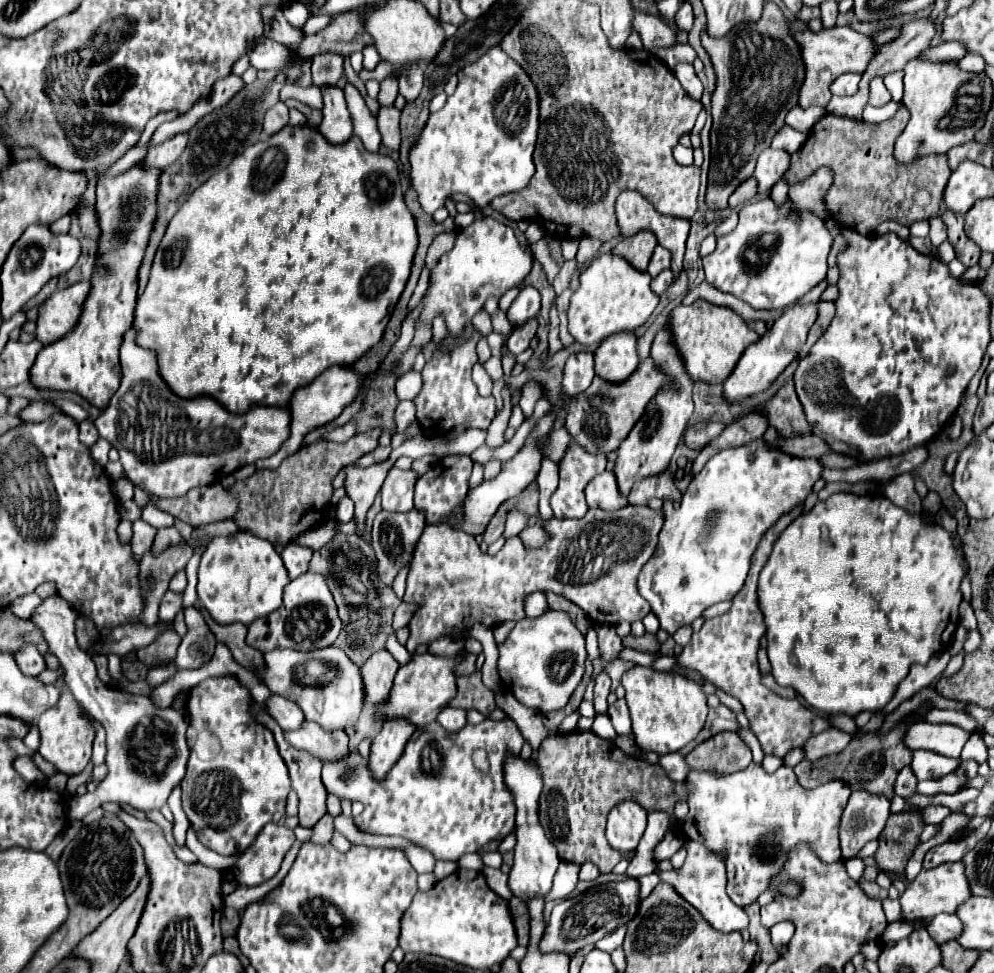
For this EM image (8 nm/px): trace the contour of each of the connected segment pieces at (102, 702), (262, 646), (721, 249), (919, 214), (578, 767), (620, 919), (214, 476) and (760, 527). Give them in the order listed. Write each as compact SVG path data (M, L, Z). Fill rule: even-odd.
M58 595L40 603L32 615L32 623L42 631L44 639L50 645L50 651L60 659L64 667L64 681L76 701L106 729L106 767L108 775L98 783L94 793L86 793L78 799L72 799L68 805L68 817L84 819L92 809L104 805L106 801L124 803L140 811L162 809L170 791L182 781L188 761L186 745L186 727L188 713L186 709L158 709L152 705L146 695L132 695L108 687L96 677L96 667L86 651L82 651L74 637L74 619L78 617L76 609Z
M306 571L304 575L290 581L284 589L284 605L266 617L258 617L248 625L246 643L262 653L274 649L296 649L314 651L332 645L342 631L342 621L338 617L338 607L326 585L326 579L318 573Z
M768 197L758 203L746 203L740 209L738 227L730 235L718 239L716 251L712 255L706 255L702 259L702 265L706 281L716 289L732 293L754 309L772 309L772 303L776 303L776 309L784 309L826 277L826 257L830 245L832 235L824 227L822 219L818 219L810 211L804 211L804 225L796 225L786 213L778 211L774 201ZM765 233L774 237L774 253L768 255L766 263L758 261L750 265L744 257L744 251L751 241L756 243L756 238Z
M826 113L810 131L806 143L798 153L792 153L790 169L784 173L788 185L796 185L808 179L818 167L834 171L834 183L828 187L824 201L826 209L838 225L848 225L858 233L874 233L882 221L896 221L912 225L914 221L928 219L938 213L938 203L950 177L948 157L930 155L918 157L910 165L896 165L892 157L896 141L896 117L882 123L866 123L850 117L838 117ZM926 191L930 201L926 205L916 203L916 193Z
M570 731L570 733L558 733L546 737L538 749L538 765L542 765L542 773L544 773L540 813L542 813L542 827L546 829L546 835L550 837L550 841L556 843L558 855L564 861L572 861L580 865L592 861L594 865L598 865L600 873L610 873L620 859L628 857L631 861L635 855L635 851L626 855L618 853L616 849L610 847L610 843L604 837L606 817L612 811L612 807L616 807L620 801L636 801L648 813L652 811L668 813L670 829L674 829L678 823L678 819L674 817L674 805L678 801L688 801L688 781L672 781L670 777L666 777L666 773L660 771L658 765L648 765L648 761L628 757L612 741L606 741L592 731Z
M622 879L622 881L610 881L604 885L590 887L576 897L560 901L554 907L538 947L542 953L560 951L566 955L574 955L576 951L594 945L604 935L626 925L630 921L630 917L634 917L634 913L638 911L638 905L640 905L638 879Z
M134 327L124 335L124 343L120 347L122 381L118 391L110 399L108 407L96 419L100 437L110 441L110 445L118 449L124 473L134 485L158 497L180 497L194 487L218 483L224 477L232 475L236 469L254 463L262 457L274 455L280 449L280 445L288 439L290 433L288 407L252 405L246 413L230 413L224 405L220 405L212 397L194 397L194 399L178 397L158 373L158 353L136 345L136 335L138 331Z
M764 437L716 453L706 467L692 477L686 493L682 495L680 507L664 521L658 547L638 577L638 591L660 619L660 627L672 635L678 627L692 625L706 607L730 601L744 585L750 569L750 557L762 533L774 525L782 513L790 511L798 503L804 503L822 471L824 465L820 459L792 457L766 443Z

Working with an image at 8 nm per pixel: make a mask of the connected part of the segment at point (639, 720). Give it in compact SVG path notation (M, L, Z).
M634 665L624 673L622 685L626 689L626 703L632 715L632 731L640 749L654 751L658 755L674 753L692 741L704 727L708 715L708 697L696 681L680 677L678 673L664 673Z

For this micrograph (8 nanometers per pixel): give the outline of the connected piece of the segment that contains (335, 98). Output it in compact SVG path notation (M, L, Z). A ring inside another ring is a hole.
M324 85L320 91L324 97L324 119L318 125L318 131L326 137L326 141L338 145L346 141L346 137L352 137L352 121L344 101L344 89L338 85Z

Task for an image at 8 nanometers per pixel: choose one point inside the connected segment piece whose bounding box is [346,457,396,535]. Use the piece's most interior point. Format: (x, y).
(362, 485)

